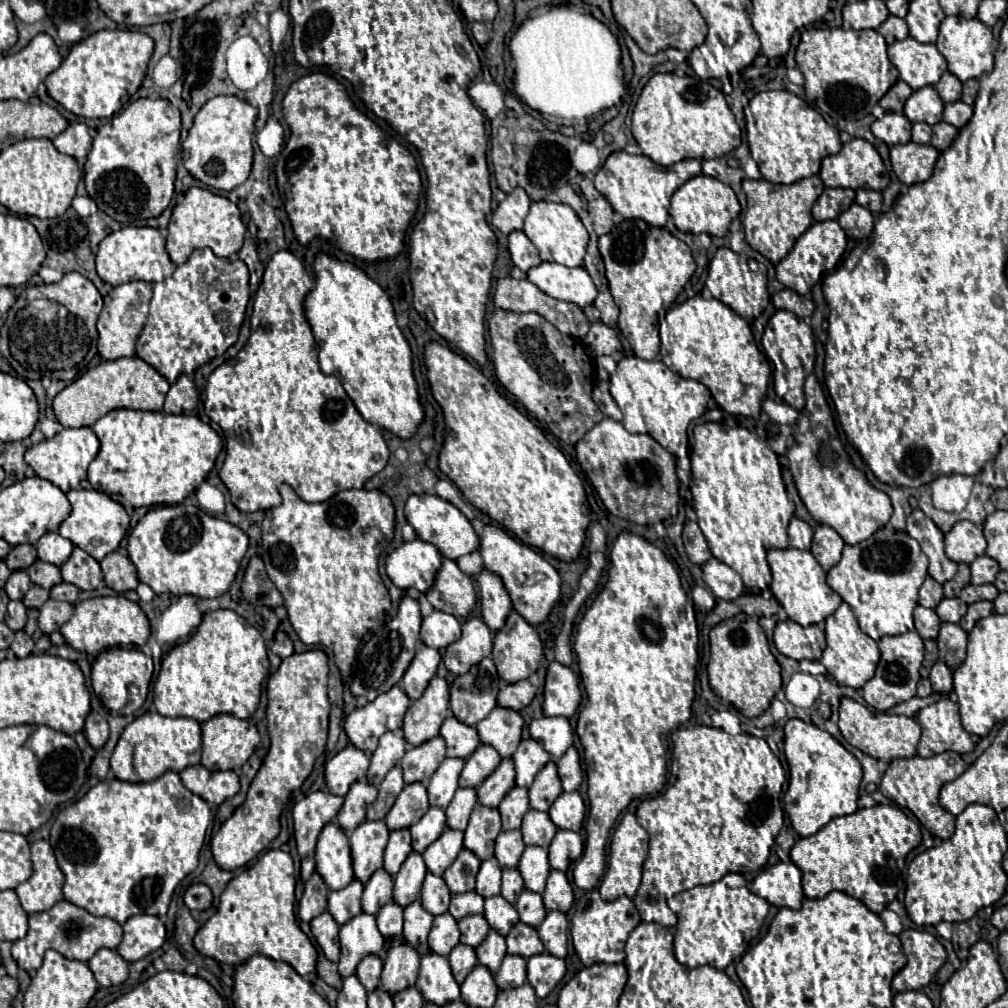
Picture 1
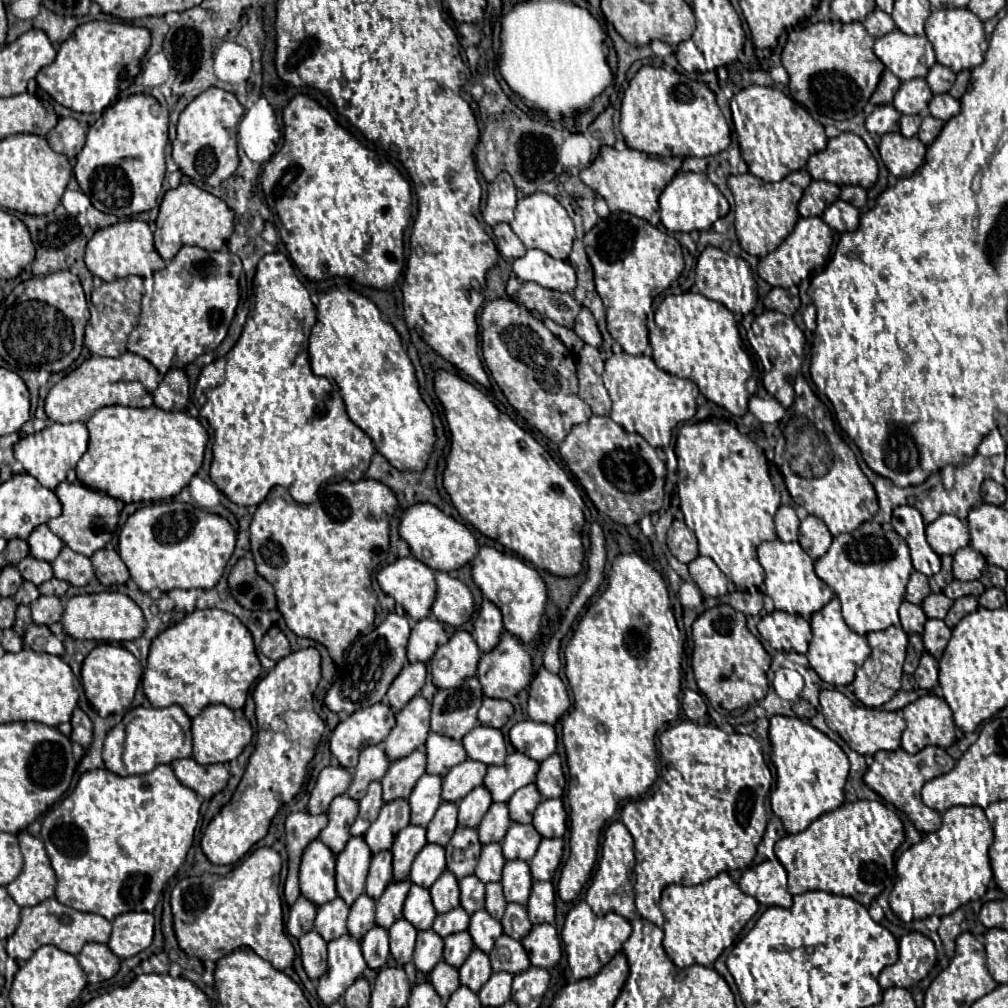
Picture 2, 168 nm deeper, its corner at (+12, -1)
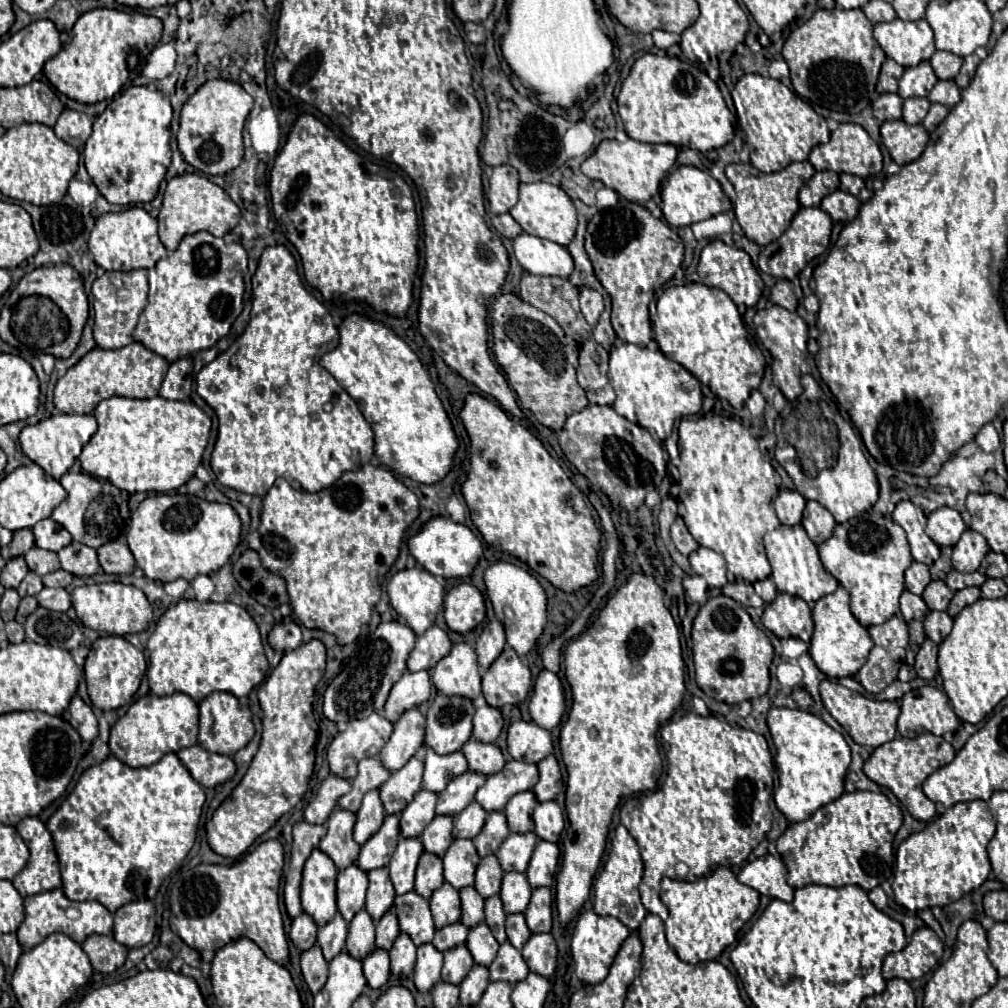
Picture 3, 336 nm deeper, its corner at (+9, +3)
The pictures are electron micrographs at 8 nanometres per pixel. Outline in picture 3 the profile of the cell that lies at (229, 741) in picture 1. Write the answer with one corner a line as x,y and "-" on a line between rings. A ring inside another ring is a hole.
215,691
207,695
201,703
201,719
199,719
199,745
211,753
221,753
221,755
235,755
239,749
243,749
255,729
253,729
253,713
247,705
241,705
239,699
227,691

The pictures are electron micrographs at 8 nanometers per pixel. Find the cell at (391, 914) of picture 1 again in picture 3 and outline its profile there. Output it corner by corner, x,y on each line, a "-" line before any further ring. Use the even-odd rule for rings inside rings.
375,949
367,959
363,959
363,975
371,989
381,989
387,985
389,973
389,953
383,949

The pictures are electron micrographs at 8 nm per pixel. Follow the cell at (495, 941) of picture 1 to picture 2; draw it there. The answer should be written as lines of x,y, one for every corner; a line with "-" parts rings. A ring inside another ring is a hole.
478,947
472,949
470,957
460,967
460,983
470,987
472,991
478,991
488,981
490,975
492,975
490,957
484,951
480,951

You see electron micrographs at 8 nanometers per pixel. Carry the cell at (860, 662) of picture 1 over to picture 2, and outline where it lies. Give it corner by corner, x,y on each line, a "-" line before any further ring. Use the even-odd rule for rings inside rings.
834,597
826,607
822,607
818,613
812,615
812,641
810,641
810,649
806,653
812,669
820,675
822,681
840,687
840,685
848,685
854,681
854,673
856,669
866,661
866,657
870,655
870,645
866,641
866,637
854,633
842,619
840,613
840,601

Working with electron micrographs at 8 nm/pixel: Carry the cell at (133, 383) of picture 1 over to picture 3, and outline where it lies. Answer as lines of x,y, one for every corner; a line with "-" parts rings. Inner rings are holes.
131,343
115,351
95,347
57,381
53,403
61,413
93,413
99,401
113,395
151,399
157,397
167,369
169,363
161,355
147,349
143,343

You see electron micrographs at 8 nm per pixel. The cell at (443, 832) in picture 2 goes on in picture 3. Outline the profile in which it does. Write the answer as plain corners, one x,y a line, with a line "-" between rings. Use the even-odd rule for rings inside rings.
439,815
435,817
423,831
421,835
421,843
423,843
423,849
427,853
435,853
439,857
443,857
443,853
449,849
453,837
451,837
451,831
453,831
453,819
447,817
447,815

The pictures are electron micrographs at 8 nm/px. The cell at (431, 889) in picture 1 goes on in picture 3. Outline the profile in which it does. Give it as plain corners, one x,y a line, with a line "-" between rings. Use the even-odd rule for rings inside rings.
415,891
397,895
393,903
393,911
399,919
399,929
407,933
417,947
433,941
435,925
433,925
431,909
421,895
417,895

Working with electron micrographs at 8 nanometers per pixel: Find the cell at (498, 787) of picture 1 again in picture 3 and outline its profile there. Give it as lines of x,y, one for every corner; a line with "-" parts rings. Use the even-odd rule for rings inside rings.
475,801
469,803
469,807
461,811
459,815
455,815
453,819
453,837
455,839
475,839
485,825
485,817
487,813
483,811
479,803

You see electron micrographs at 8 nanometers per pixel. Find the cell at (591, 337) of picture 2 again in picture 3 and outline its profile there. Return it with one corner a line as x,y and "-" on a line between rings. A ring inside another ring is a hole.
581,287
579,289
579,305
581,305
581,313
587,319
589,325
595,325
599,315
603,313
603,297
599,291
591,289
591,287

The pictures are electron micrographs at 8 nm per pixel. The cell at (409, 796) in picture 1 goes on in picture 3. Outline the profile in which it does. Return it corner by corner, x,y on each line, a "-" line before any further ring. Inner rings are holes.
387,815
381,829
361,847
357,865
365,873
371,869
385,867
399,841
399,815

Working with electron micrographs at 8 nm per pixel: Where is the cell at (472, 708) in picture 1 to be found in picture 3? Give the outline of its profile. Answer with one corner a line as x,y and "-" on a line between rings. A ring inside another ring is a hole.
437,695
427,711
423,745
439,755
461,751
461,747
471,739
473,713
473,701

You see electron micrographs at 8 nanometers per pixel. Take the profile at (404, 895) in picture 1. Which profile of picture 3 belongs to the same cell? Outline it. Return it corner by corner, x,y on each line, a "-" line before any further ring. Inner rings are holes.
387,911
379,921
377,921
377,939
375,939
375,947
377,949
391,949
395,937
399,935
399,923
393,911

